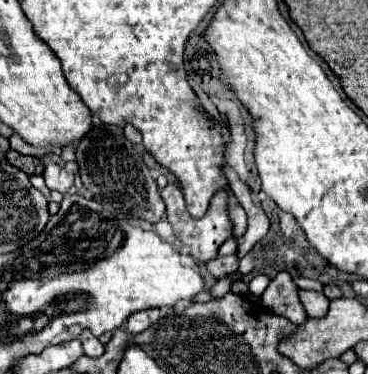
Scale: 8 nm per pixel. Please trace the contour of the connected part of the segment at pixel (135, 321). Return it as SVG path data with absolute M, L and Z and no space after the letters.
M153 308L153 310L141 310L141 312L135 312L129 316L129 320L125 322L125 330L131 332L131 334L139 334L143 330L147 330L151 324L155 324L159 320L159 310Z

